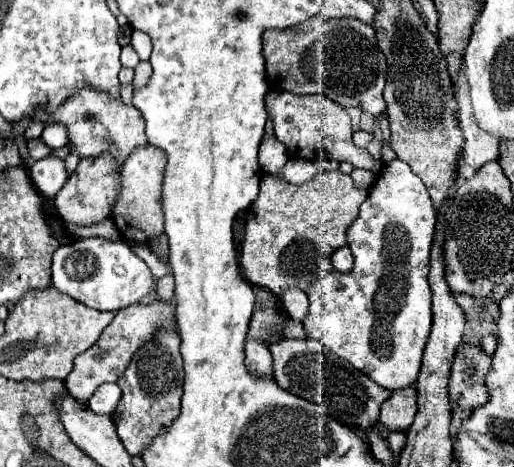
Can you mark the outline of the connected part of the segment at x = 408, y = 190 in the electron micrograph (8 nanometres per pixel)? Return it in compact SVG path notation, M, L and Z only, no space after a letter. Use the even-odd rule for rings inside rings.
M400 159L386 163L362 203L358 219L346 231L346 239L354 255L352 271L328 271L324 277L316 279L308 291L310 311L304 317L306 335L322 341L334 355L346 359L388 391L408 387L416 381L422 351L430 335L432 293L428 285L428 253L432 247L434 225L436 209L422 179L414 175L412 169ZM384 319L390 319L390 327L386 331L390 335L384 335Z

